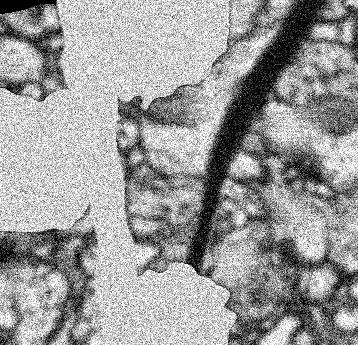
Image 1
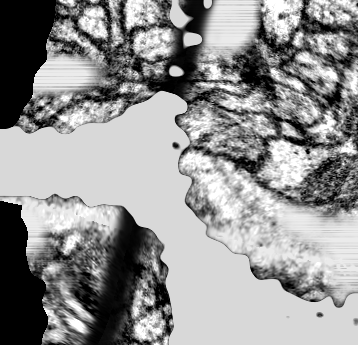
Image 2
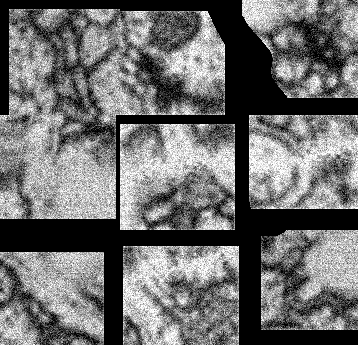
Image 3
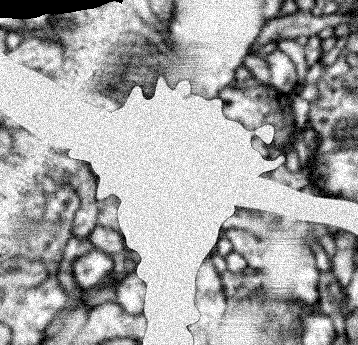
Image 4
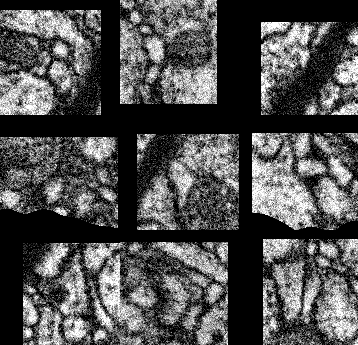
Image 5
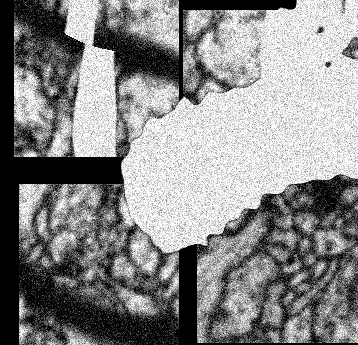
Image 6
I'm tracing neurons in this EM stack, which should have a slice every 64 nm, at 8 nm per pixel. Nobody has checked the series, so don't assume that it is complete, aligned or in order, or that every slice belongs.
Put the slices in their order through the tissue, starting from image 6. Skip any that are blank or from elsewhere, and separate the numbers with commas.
6, 2, 3, 4, 1, 5

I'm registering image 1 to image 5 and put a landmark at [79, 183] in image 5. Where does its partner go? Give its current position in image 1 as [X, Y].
[300, 332]

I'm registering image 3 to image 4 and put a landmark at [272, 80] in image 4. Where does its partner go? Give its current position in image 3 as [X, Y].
[100, 122]

